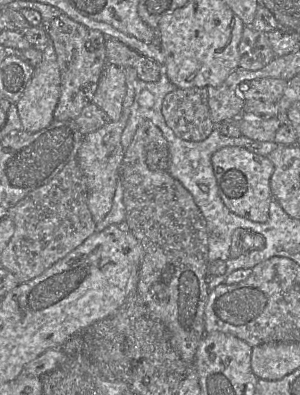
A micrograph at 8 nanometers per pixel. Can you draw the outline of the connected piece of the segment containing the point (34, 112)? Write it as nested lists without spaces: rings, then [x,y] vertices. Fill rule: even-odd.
[[[52,41],[42,49],[42,59],[21,98],[16,102],[22,130],[37,132],[54,119],[53,113],[60,97],[60,70]]]

